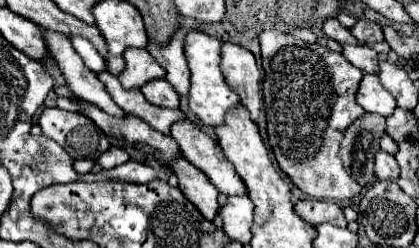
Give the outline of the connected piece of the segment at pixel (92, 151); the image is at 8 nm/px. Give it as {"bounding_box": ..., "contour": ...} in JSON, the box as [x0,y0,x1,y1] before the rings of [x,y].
{"bounding_box":[40,108,110,160],"contour":[[[46,108],[40,116],[42,134],[56,140],[74,160],[98,160],[110,148],[110,140],[84,114],[66,112],[60,108]]]}

